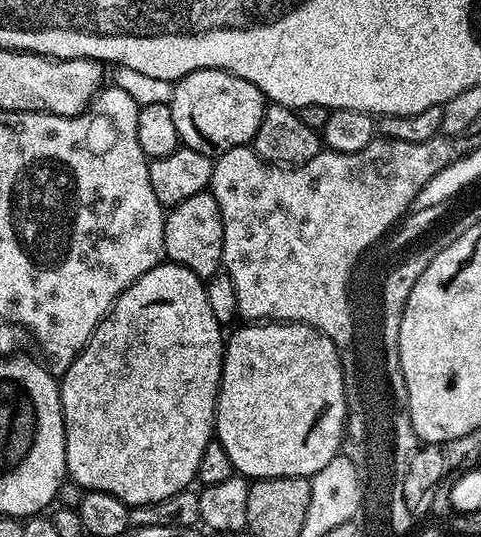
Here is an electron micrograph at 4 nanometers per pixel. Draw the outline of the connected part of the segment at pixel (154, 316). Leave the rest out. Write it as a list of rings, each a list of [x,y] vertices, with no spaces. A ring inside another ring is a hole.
[[[164,261],[149,273],[142,275],[135,284],[120,295],[106,319],[100,323],[90,343],[79,352],[71,366],[61,375],[59,396],[63,401],[63,423],[67,426],[67,470],[66,474],[87,491],[104,491],[115,495],[128,505],[162,503],[165,499],[186,492],[187,486],[196,482],[199,462],[207,444],[215,435],[215,404],[219,402],[219,382],[223,380],[223,352],[225,331],[213,317],[204,280],[194,275],[179,263]]]

